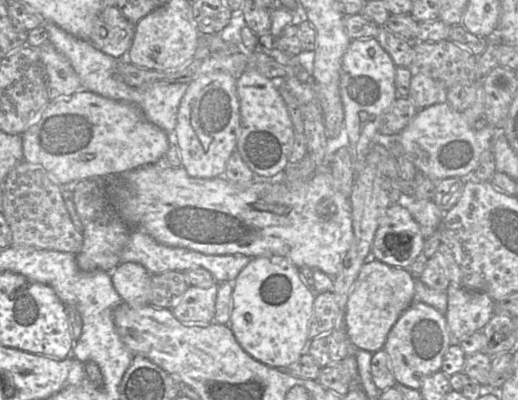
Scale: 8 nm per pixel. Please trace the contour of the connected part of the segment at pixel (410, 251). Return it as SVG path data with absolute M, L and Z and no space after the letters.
M391 205L375 233L370 255L374 260L405 269L422 253L425 240L408 209Z

